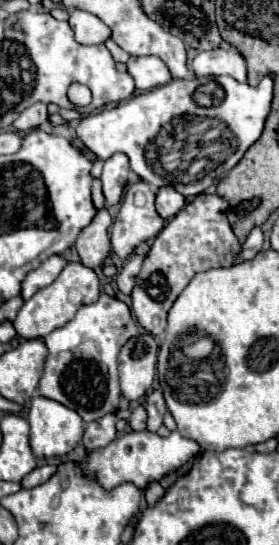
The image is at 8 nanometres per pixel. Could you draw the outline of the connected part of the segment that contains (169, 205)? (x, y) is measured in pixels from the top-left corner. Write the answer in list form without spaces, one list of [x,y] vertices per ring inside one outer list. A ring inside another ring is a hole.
[[[173,186],[159,188],[155,208],[161,214],[161,218],[165,218],[165,220],[173,218],[183,206],[185,206],[185,198],[177,190],[173,190]]]

